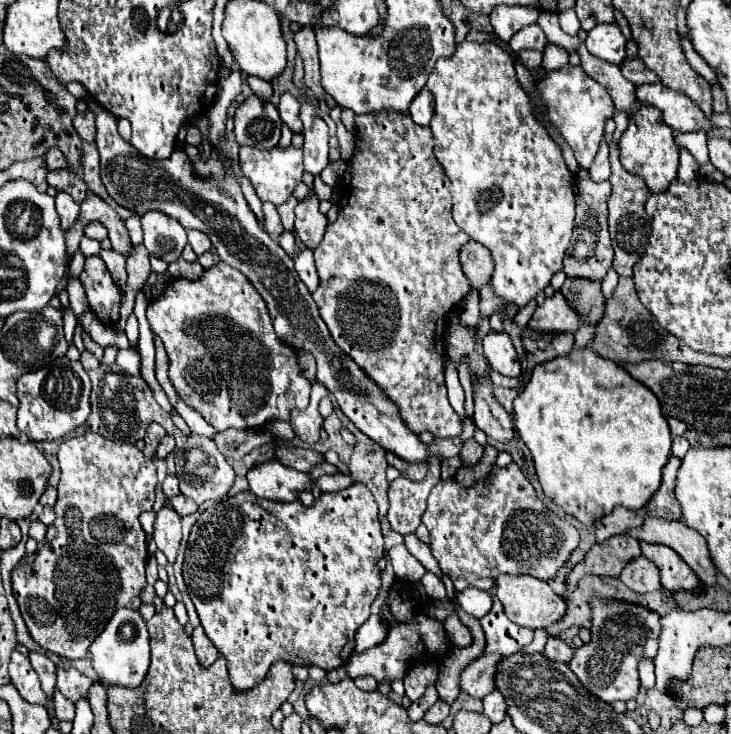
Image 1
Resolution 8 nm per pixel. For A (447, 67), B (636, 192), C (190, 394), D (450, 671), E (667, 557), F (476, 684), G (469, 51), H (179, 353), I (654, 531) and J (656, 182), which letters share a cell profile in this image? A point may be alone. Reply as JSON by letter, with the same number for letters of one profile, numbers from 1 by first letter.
{"A":1,"B":2,"C":3,"D":4,"E":5,"F":6,"G":1,"H":3,"I":7,"J":8}

